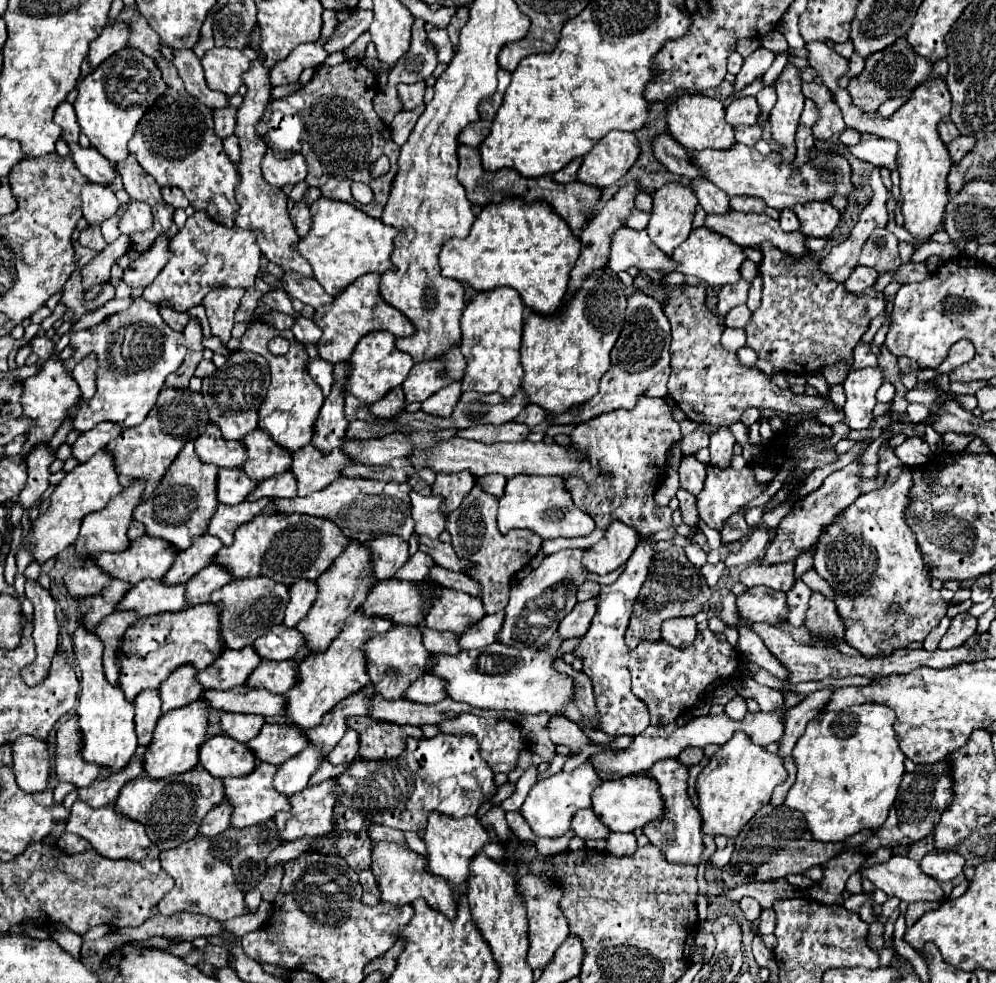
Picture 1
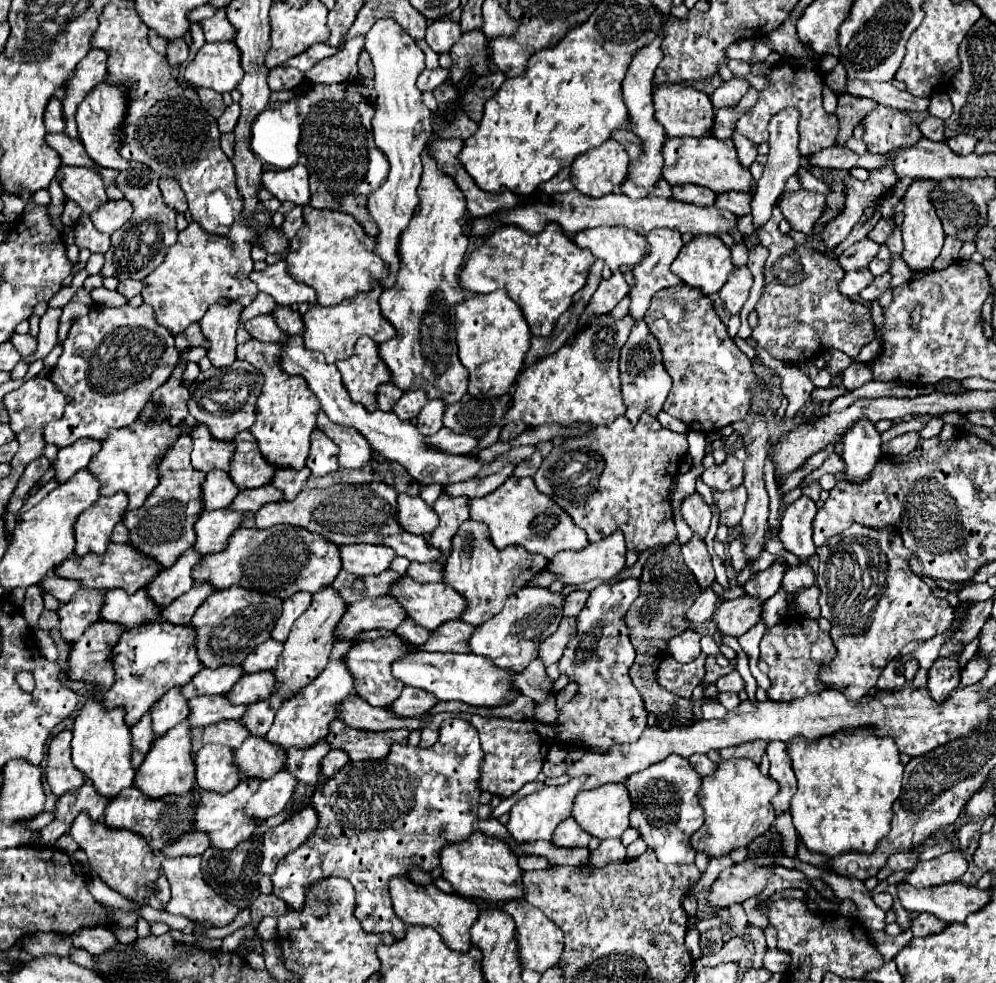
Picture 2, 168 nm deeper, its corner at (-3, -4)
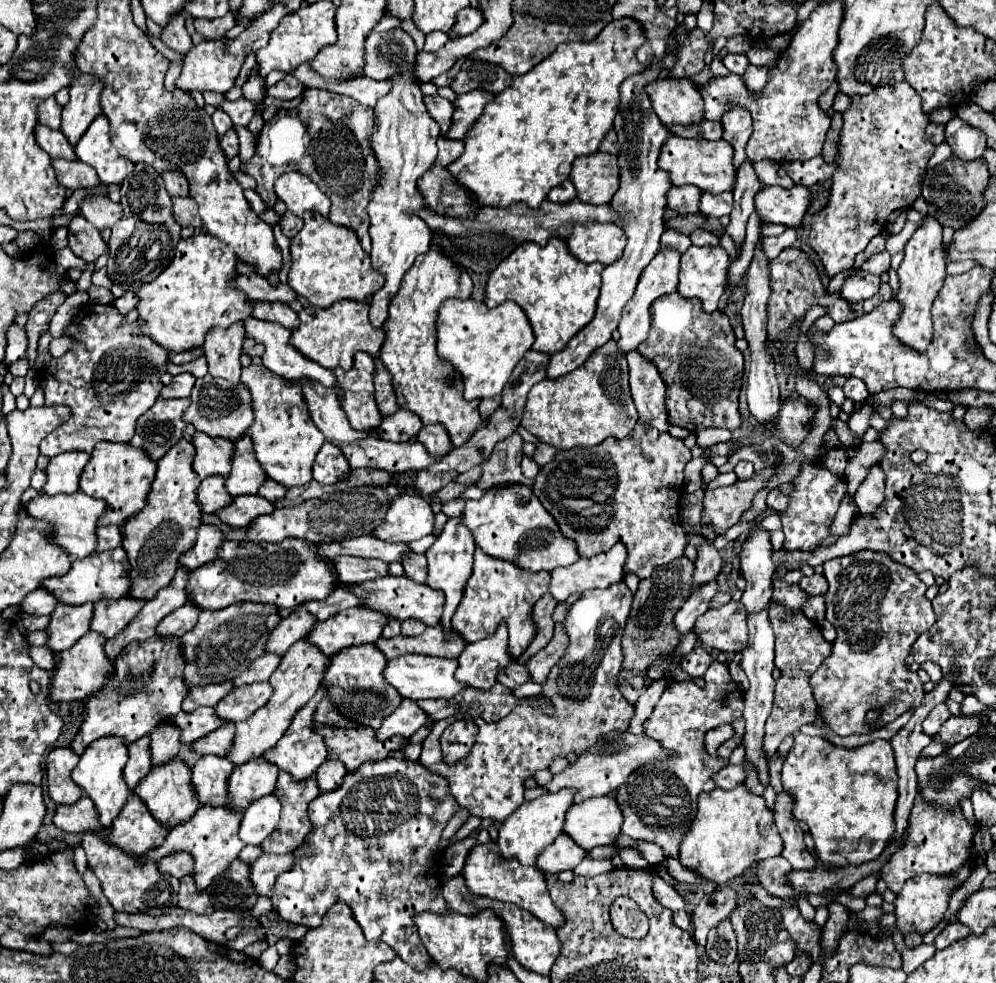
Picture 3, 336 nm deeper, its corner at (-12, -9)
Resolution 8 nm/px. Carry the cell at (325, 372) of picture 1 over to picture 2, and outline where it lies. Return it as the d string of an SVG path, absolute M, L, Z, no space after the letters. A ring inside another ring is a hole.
M288 334L288 340L282 342L280 368L286 370L290 376L302 376L308 382L308 388L318 396L324 412L328 414L328 418L332 422L356 428L368 440L372 450L376 450L378 454L382 454L388 460L396 460L398 464L402 464L416 482L420 482L424 486L426 484L448 486L454 482L464 482L464 480L472 478L476 472L480 472L482 464L476 456L452 456L452 454L440 454L438 450L428 450L428 446L422 446L424 436L416 430L414 424L400 422L396 418L396 414L392 414L392 412L382 412L382 410L368 412L368 410L364 410L364 406L352 404L352 400L348 398L348 392L344 390L344 384L340 380L340 372L336 370L336 366L326 364L324 354L306 350L302 344L302 336Z

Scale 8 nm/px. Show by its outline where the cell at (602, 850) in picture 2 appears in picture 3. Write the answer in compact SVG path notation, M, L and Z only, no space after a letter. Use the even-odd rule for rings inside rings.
M585 857L579 867L575 869L575 875L583 875L583 877L595 877L595 875L601 875L601 873L609 873L613 871L615 865L611 859L589 859Z

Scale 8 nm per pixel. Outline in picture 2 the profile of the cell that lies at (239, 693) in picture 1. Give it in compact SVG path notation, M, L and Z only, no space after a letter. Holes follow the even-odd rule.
M200 696L188 700L188 724L190 726L208 726L222 720L238 720L244 714L246 706L232 706L226 696Z

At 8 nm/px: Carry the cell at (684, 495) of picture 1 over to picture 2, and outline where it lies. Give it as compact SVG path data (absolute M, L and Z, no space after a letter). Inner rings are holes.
M692 538L682 546L682 556L686 566L696 576L700 590L710 588L714 582L714 568L712 568L712 556L706 550L706 544L700 542L700 538Z

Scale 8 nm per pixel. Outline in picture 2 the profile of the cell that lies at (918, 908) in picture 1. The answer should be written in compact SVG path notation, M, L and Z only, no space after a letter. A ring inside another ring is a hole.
M920 914L918 918L912 920L912 932L914 936L930 936L930 934L938 934L946 928L946 922L940 922L938 918L932 918L932 914Z

